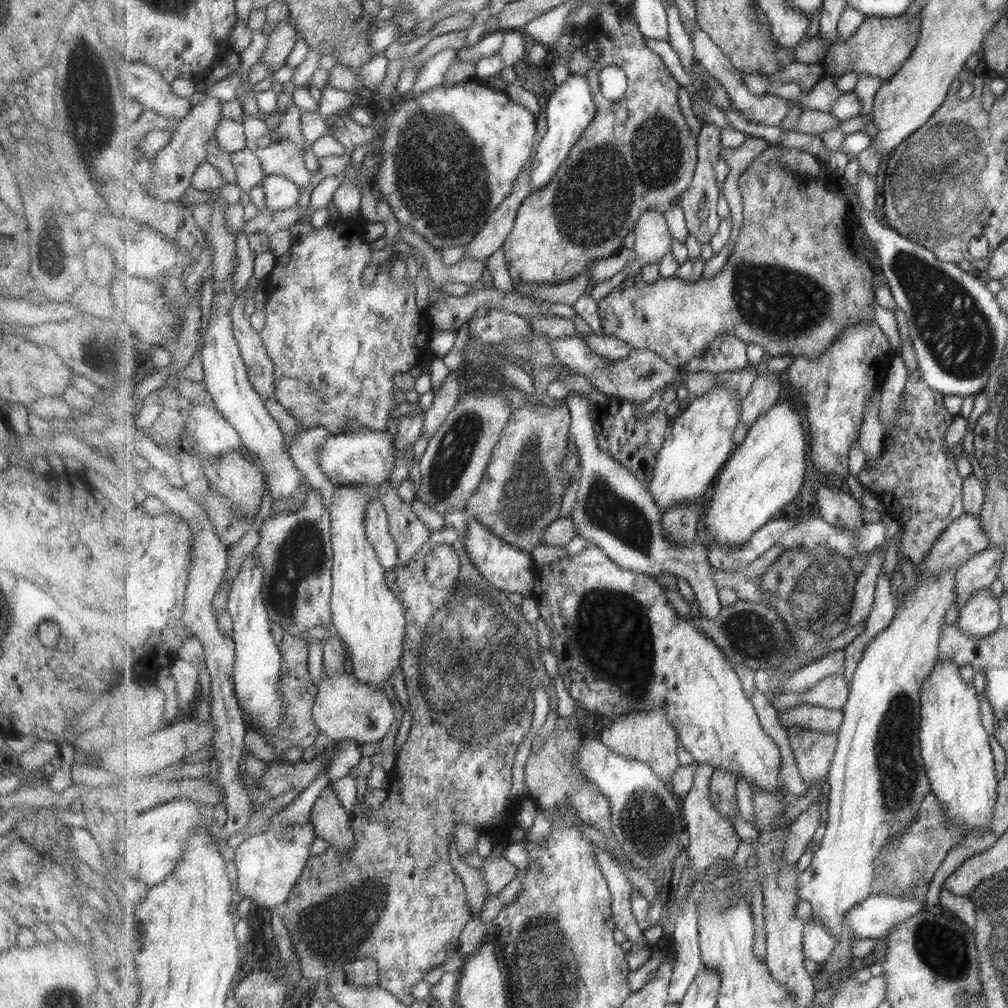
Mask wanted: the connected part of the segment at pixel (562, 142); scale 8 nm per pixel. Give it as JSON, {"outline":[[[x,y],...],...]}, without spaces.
{"outline":[[[571,73],[571,76],[556,87],[546,104],[547,130],[542,138],[531,165],[531,188],[533,192],[543,190],[557,174],[561,164],[569,158],[571,150],[582,139],[587,127],[594,122],[598,104],[594,101],[594,92],[586,75]]]}

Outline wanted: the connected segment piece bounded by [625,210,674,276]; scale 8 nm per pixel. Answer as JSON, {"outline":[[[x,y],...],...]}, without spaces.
{"outline":[[[657,210],[645,212],[645,214],[639,218],[633,231],[635,236],[633,250],[635,254],[637,254],[637,260],[629,261],[629,265],[625,267],[625,272],[629,272],[630,275],[632,274],[631,276],[641,274],[641,270],[643,270],[647,264],[661,262],[669,252],[672,252],[671,244],[673,244],[674,238],[666,216],[662,212],[657,212]]]}

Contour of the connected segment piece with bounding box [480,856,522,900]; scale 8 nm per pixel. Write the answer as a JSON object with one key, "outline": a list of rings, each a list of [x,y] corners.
{"outline":[[[495,856],[484,859],[480,872],[484,875],[485,883],[488,885],[487,900],[493,899],[513,878],[522,874],[517,866],[512,864],[511,860]]]}

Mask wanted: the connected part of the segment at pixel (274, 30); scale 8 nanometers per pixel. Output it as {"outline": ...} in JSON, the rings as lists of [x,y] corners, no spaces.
{"outline":[[[291,20],[279,21],[279,23],[267,26],[266,33],[269,45],[263,53],[261,62],[267,64],[267,68],[274,73],[287,64],[287,58],[295,50],[295,44],[297,44],[300,34]]]}

